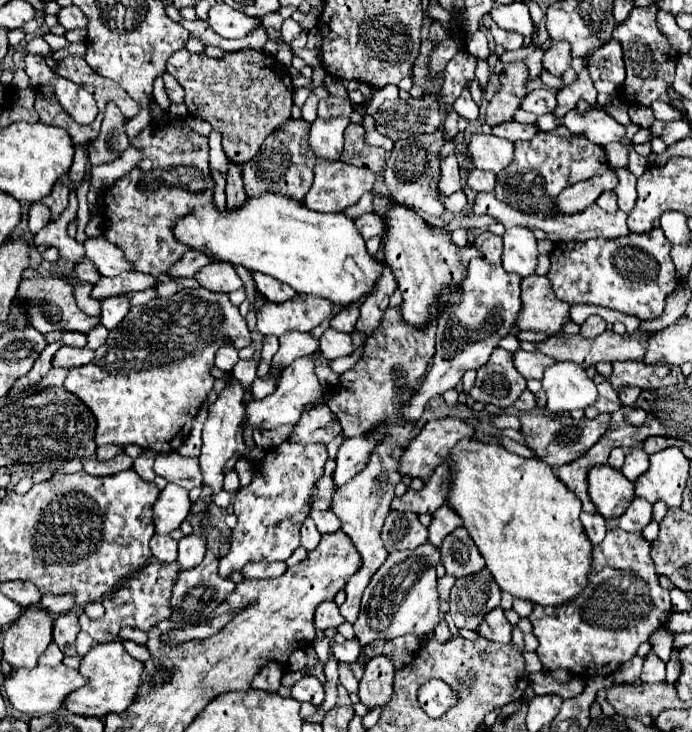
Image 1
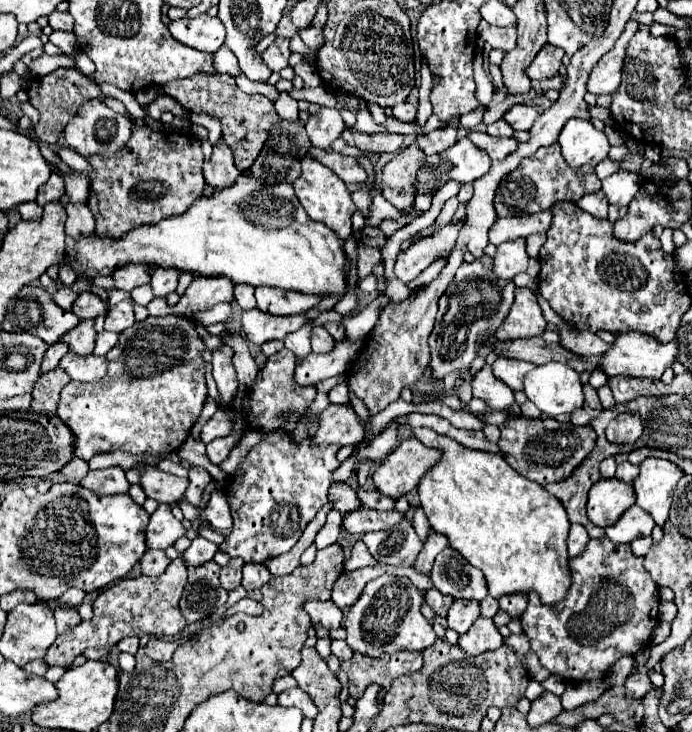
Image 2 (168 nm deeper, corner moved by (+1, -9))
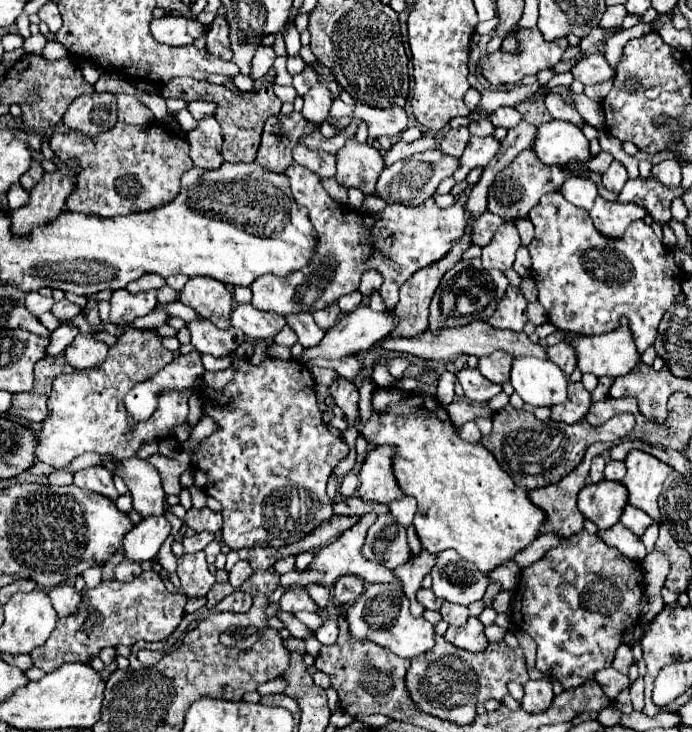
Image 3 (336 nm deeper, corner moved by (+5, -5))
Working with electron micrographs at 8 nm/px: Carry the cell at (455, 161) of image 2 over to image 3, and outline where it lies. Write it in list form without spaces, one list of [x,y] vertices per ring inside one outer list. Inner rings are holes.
[[[442,149],[416,153],[408,159],[396,161],[394,165],[390,165],[382,171],[378,185],[376,185],[376,195],[386,199],[388,203],[406,203],[406,205],[412,205],[412,207],[422,205],[426,199],[430,199],[434,195],[440,181],[446,179],[446,177],[452,177],[452,173],[458,167],[460,167],[460,159],[442,153]]]

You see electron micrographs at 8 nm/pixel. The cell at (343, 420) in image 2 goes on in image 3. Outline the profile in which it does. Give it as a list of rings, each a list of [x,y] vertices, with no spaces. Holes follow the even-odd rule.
[[[340,377],[330,385],[330,393],[332,399],[336,401],[336,405],[344,411],[344,415],[348,419],[356,419],[358,417],[358,389],[352,385],[352,381]]]

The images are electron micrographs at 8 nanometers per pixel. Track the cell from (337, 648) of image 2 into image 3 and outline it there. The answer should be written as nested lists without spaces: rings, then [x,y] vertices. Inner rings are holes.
[[[326,619],[324,625],[316,631],[316,639],[322,645],[334,645],[336,643],[336,637],[338,637],[338,623],[336,621],[330,621],[330,619]]]

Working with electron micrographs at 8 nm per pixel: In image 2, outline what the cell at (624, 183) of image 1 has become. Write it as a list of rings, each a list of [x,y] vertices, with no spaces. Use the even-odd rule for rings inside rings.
[[[620,169],[602,181],[602,191],[606,193],[610,203],[626,207],[626,205],[630,205],[632,197],[638,193],[640,183],[642,183],[642,179],[638,173]]]

